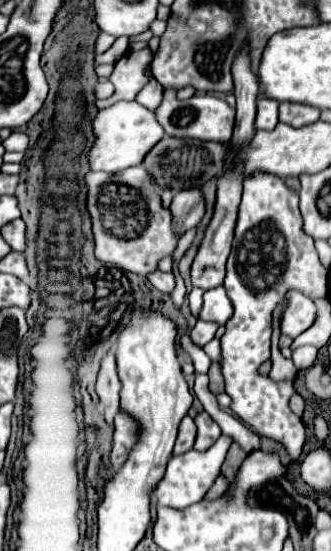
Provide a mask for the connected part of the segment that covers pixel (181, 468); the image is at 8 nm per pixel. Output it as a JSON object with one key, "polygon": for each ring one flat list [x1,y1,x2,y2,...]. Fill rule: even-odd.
{"polygon":[[222,434,218,438,218,441,208,451,204,451,204,453,192,449,192,451,188,451,184,455,170,457,166,475,164,475,164,479,160,481,160,485,154,491,154,497,158,499,158,503,164,505,164,507,180,509,180,507,188,507,192,503,202,501,202,497,206,495,206,491,212,487,212,483,220,475,220,465,224,463,224,455,226,455,230,443,232,443,232,439,228,439,228,437,224,437]]}

